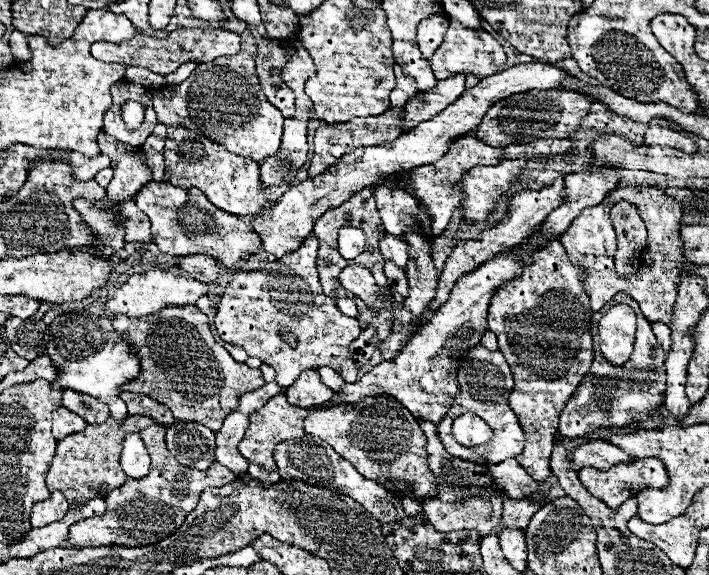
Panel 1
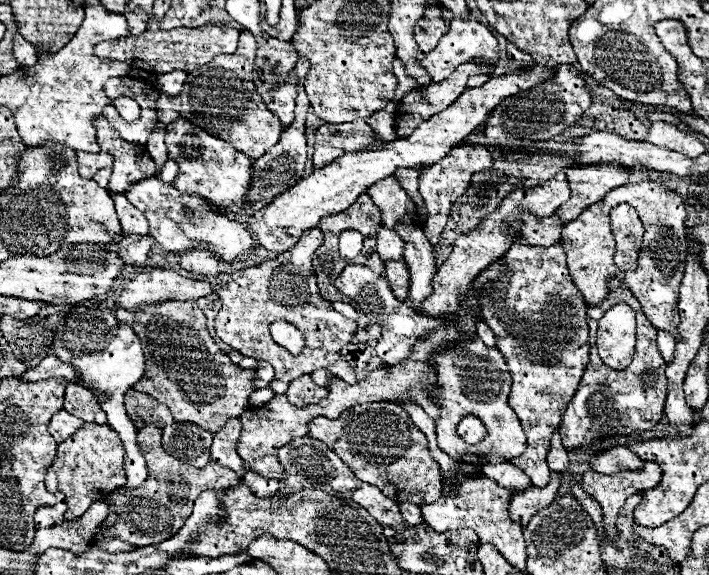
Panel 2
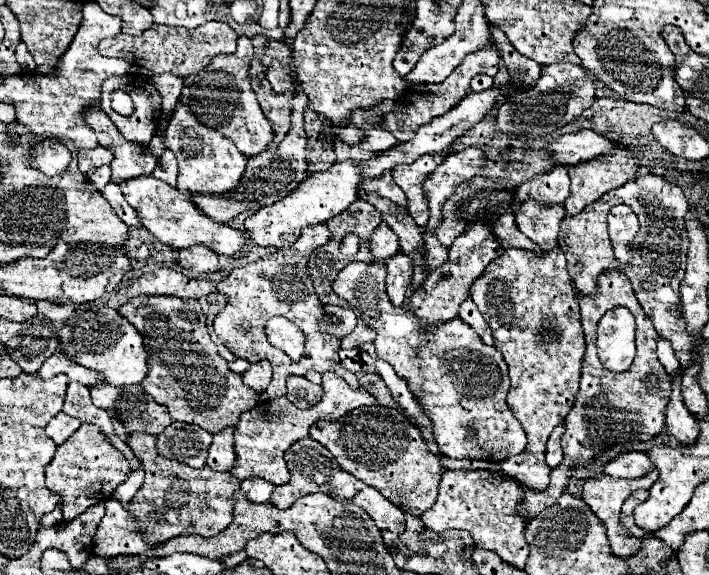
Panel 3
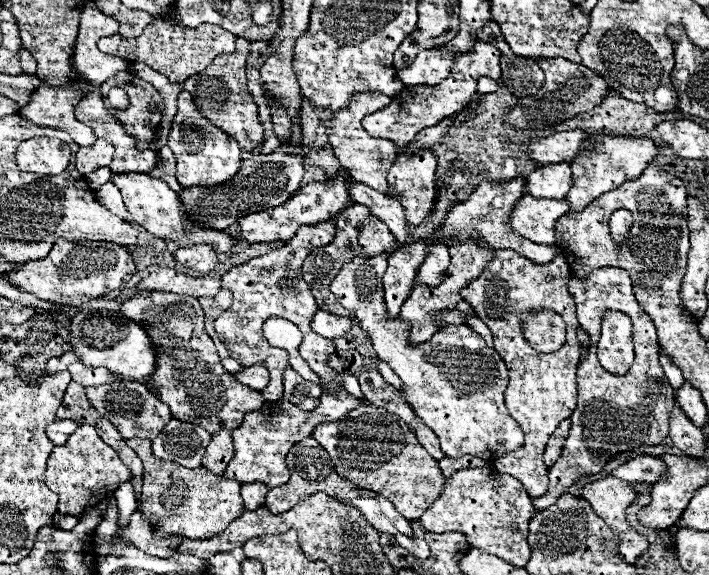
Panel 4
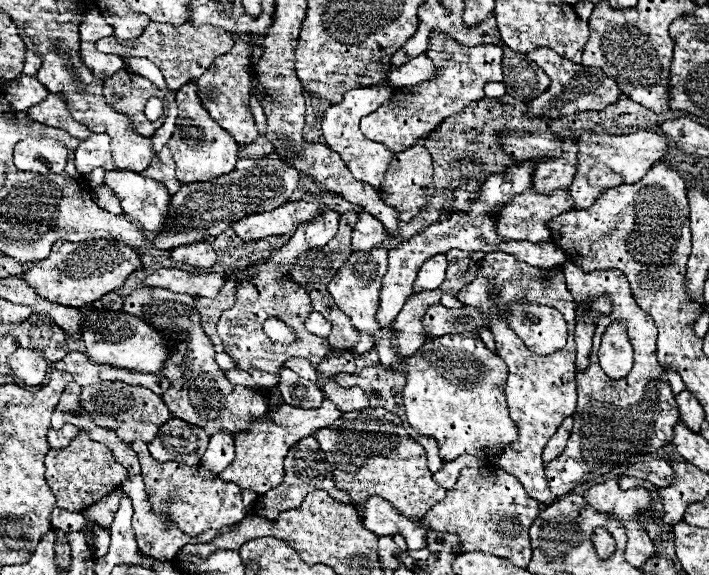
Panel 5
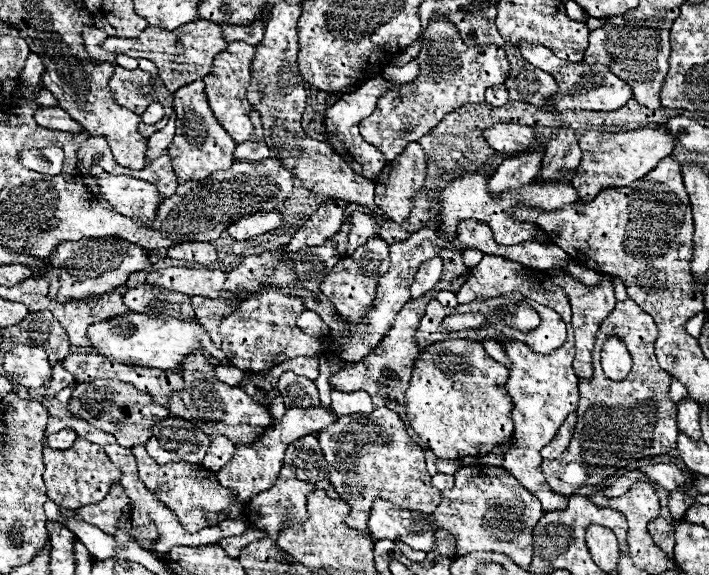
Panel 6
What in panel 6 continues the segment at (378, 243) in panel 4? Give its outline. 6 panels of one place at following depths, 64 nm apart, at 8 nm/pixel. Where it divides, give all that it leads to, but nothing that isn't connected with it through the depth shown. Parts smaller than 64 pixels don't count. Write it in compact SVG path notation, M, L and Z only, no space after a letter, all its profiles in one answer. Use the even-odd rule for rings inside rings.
M352 212L348 216L348 222L350 222L350 232L348 232L348 246L346 246L346 254L352 254L354 248L366 244L368 238L372 236L378 236L378 230L380 226L376 224L374 218L370 218L368 214L362 214L362 212Z

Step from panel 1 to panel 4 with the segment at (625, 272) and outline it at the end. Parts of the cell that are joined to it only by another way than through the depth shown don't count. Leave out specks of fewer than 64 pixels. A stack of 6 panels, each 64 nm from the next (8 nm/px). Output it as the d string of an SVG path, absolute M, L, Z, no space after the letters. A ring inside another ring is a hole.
M616 210L616 212L612 214L610 232L612 232L612 236L614 236L614 240L616 240L618 244L624 242L624 236L626 236L626 232L628 232L628 228L630 228L630 220L632 220L632 216L630 216L630 212L626 212L626 210Z

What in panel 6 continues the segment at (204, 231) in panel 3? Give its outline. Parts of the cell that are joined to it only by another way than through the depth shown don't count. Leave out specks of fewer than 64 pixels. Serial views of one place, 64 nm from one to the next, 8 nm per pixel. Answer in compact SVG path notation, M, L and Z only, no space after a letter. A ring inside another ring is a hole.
M102 172L98 178L84 176L90 192L102 194L116 212L124 216L136 216L144 224L152 222L156 216L156 208L160 204L160 196L154 184L136 180L130 176L112 176Z

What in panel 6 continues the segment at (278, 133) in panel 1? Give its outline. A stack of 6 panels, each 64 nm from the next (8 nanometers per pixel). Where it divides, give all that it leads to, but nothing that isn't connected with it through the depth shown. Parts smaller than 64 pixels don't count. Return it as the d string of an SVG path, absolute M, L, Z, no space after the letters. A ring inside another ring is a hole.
M230 42L226 50L222 50L218 56L214 56L212 72L204 78L206 96L208 96L210 108L214 110L214 116L226 128L230 138L236 140L238 144L242 140L246 140L246 136L250 136L250 132L252 132L252 124L250 124L250 116L248 116L250 104L246 100L252 58L254 58L254 46L250 46L246 42Z

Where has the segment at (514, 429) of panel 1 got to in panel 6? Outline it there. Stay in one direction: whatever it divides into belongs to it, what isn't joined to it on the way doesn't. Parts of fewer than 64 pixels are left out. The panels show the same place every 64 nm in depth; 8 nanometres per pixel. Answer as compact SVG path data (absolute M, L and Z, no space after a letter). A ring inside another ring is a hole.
M374 236L370 238L364 246L356 248L350 256L346 256L342 262L338 262L332 272L322 280L320 284L320 290L322 294L334 304L334 308L346 316L348 320L352 322L358 322L362 320L370 306L372 306L372 298L374 298L374 292L376 292L376 284L378 284L378 278L388 270L388 264L390 264L390 252L388 252L388 242L382 240L380 236ZM448 340L442 344L432 344L422 352L414 364L410 378L410 388L406 390L406 408L410 416L410 426L414 432L434 450L438 458L464 458L464 456L484 456L492 448L514 434L512 422L512 398L506 390L508 370L494 362L480 342L472 340Z

